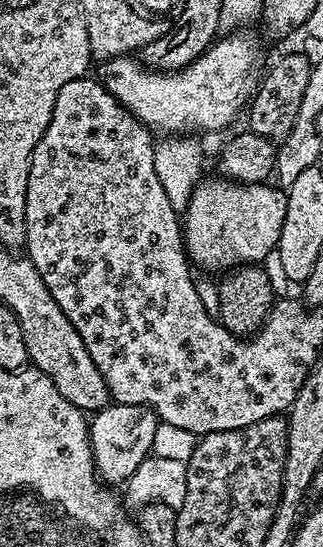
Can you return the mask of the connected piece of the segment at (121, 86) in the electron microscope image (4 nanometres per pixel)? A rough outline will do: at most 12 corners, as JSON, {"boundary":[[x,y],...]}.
{"boundary":[[239,29],[178,71],[128,55],[96,72],[155,132],[222,131],[258,90]]}

